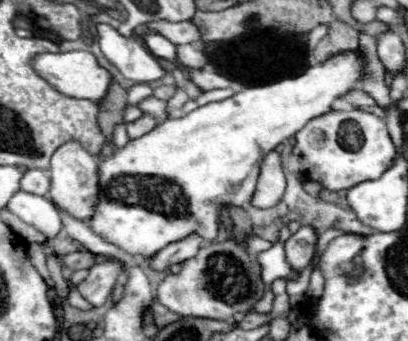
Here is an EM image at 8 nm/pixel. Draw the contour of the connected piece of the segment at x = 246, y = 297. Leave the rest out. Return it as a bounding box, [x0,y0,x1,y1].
[158,239,266,319]

